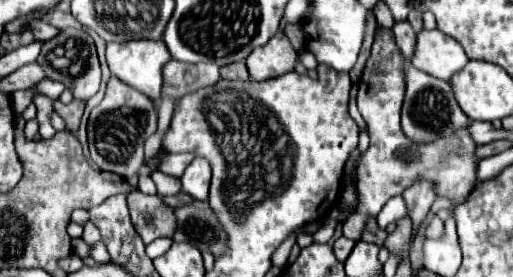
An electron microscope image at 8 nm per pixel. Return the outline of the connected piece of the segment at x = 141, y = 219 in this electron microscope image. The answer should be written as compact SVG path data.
M139 190L127 196L127 206L131 214L131 222L145 244L153 242L161 236L173 236L175 232L175 216L173 208L159 204L159 196L147 196Z

